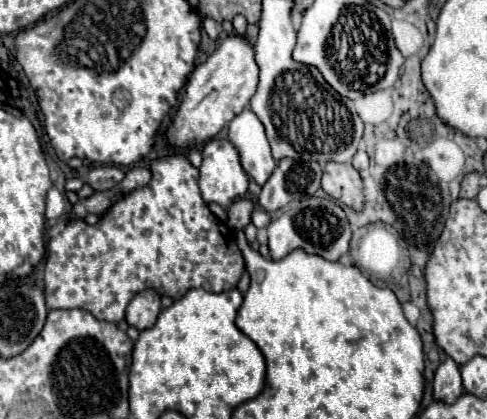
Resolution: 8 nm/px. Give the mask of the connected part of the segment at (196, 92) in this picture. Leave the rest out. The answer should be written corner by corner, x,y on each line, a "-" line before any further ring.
241,35
227,37
195,71
185,85
185,97
165,131
167,147
197,147
213,139
235,115
243,111
257,89
259,69
253,59
253,47

